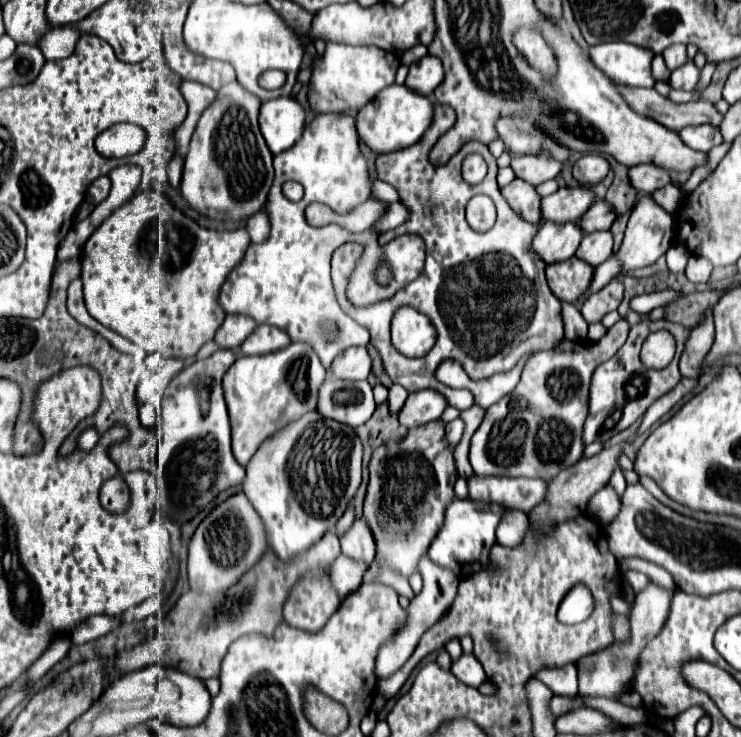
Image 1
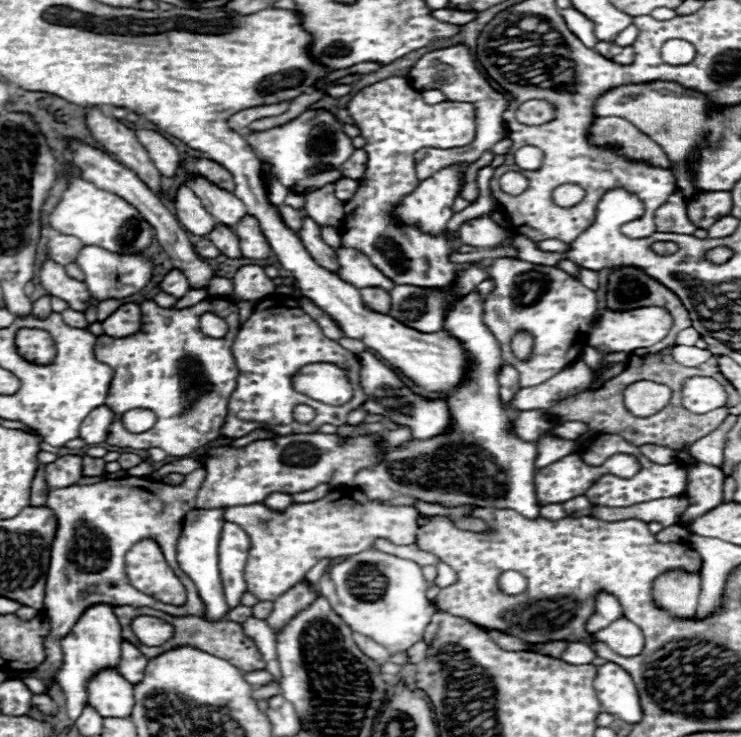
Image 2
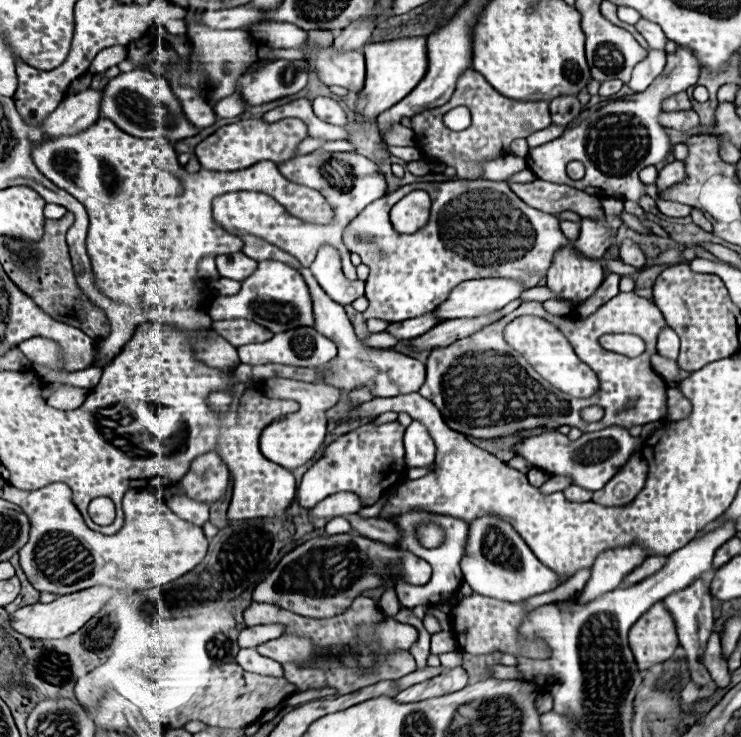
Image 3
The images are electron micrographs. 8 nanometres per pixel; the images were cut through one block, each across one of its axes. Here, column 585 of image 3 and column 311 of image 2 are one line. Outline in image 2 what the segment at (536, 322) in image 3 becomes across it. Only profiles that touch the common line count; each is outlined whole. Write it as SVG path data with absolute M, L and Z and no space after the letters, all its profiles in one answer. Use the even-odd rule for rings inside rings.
M306 364L292 378L296 392L302 392L318 402L340 406L352 398L352 384L342 368L334 364Z

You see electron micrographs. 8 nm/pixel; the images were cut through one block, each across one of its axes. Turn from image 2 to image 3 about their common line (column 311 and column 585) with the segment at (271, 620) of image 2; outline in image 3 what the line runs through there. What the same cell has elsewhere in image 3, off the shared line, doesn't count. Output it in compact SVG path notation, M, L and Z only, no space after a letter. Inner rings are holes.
M616 548L612 552L604 552L604 556L596 558L592 566L592 576L586 582L586 588L576 596L578 604L592 602L606 592L612 592L620 586L622 578L630 574L636 566L644 562L648 554L642 548Z

